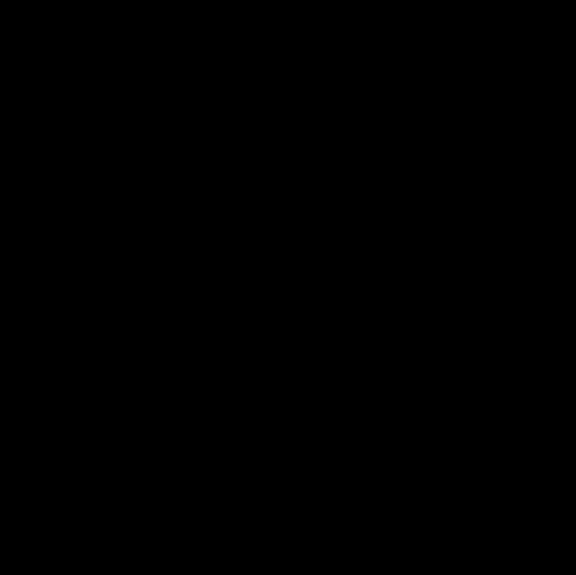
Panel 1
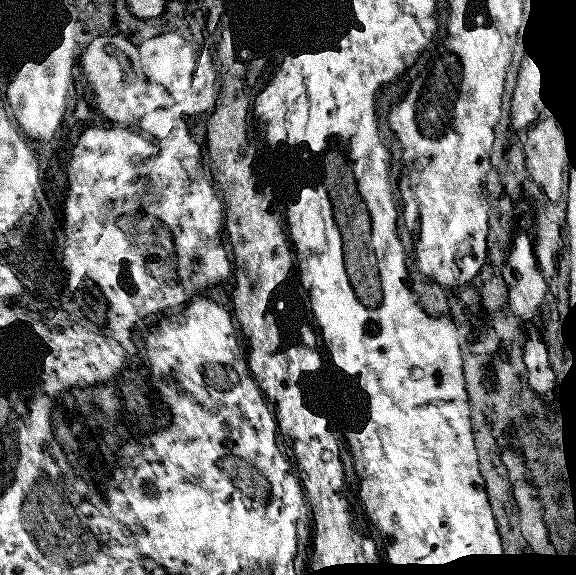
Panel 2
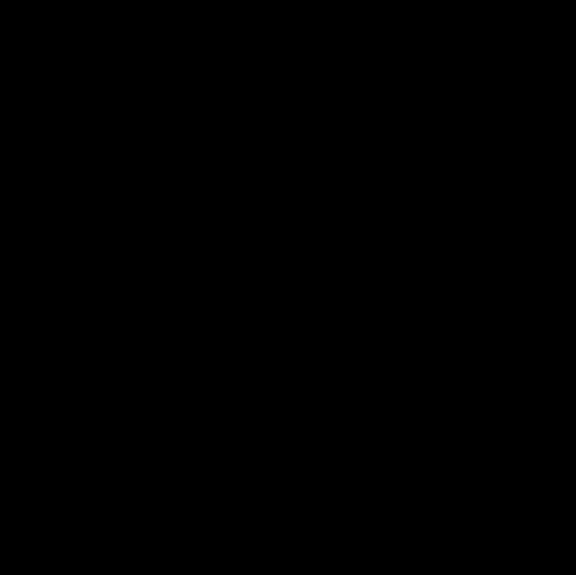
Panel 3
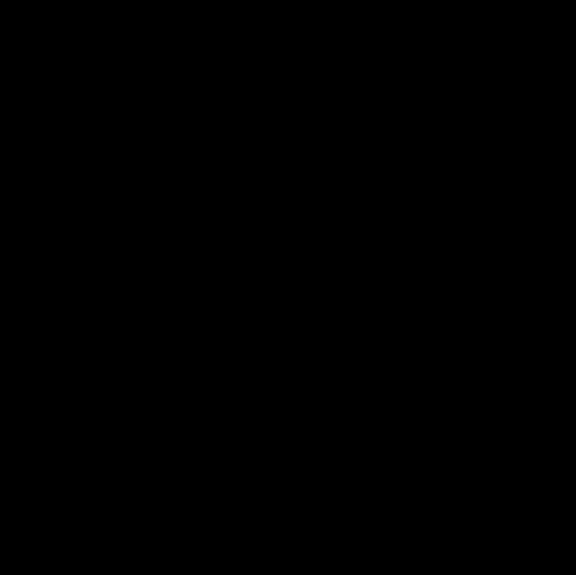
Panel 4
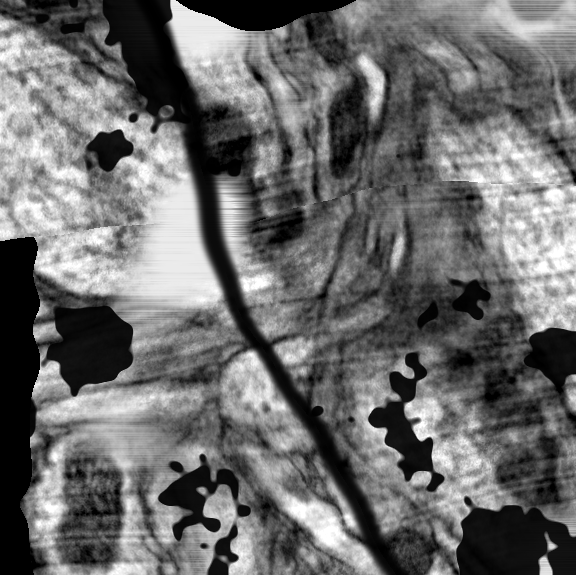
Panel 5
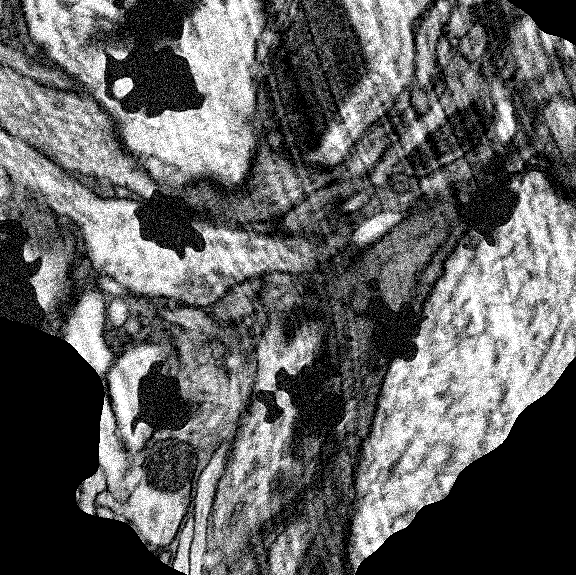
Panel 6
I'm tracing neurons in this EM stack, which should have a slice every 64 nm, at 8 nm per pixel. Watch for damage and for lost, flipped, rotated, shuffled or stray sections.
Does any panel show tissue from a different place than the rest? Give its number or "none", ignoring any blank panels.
2

